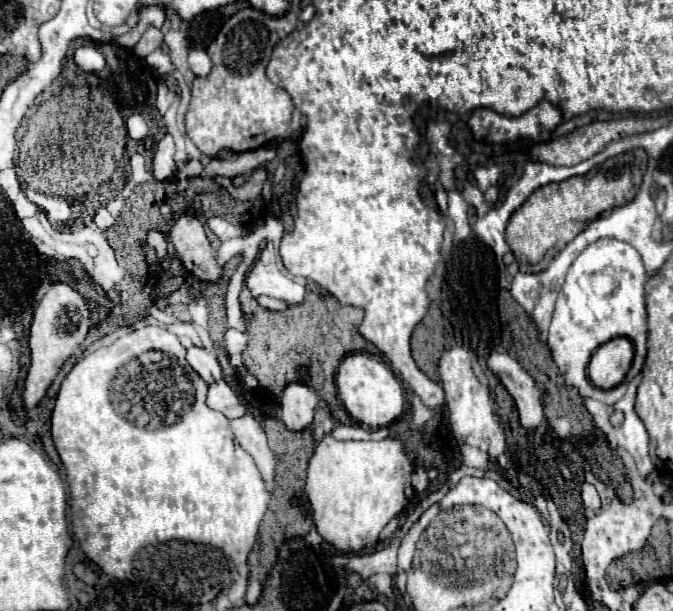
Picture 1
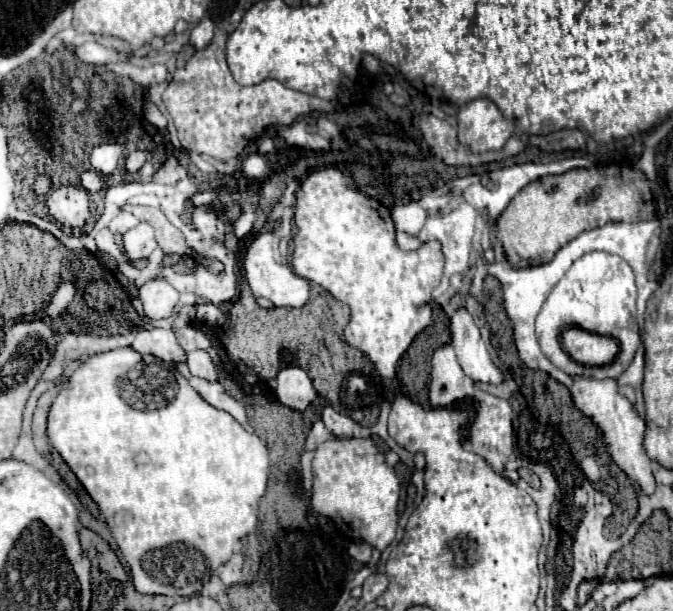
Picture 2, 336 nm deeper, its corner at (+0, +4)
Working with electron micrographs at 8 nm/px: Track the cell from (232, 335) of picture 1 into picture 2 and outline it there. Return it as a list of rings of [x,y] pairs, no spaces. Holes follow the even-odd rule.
[[[198,304],[196,316],[198,316],[198,320],[206,322],[208,326],[224,326],[224,322],[226,322],[226,314],[212,304]]]

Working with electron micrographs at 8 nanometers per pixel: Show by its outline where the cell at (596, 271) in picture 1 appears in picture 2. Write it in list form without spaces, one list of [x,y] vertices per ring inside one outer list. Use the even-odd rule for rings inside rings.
[[[590,252],[590,254],[584,254],[582,258],[578,258],[578,262],[574,262],[570,266],[570,270],[566,272],[566,276],[554,286],[552,294],[548,296],[548,300],[544,302],[544,306],[536,318],[536,336],[538,336],[540,348],[546,354],[546,358],[554,366],[558,366],[562,372],[566,372],[568,376],[618,380],[624,374],[624,370],[630,366],[636,350],[642,344],[640,328],[638,328],[634,314],[636,314],[636,282],[634,282],[634,272],[630,270],[630,266],[616,254]],[[572,326],[618,340],[620,352],[618,352],[616,360],[608,366],[598,366],[598,368],[576,364],[564,352],[564,346],[560,342],[560,332],[564,328],[572,328]]]

